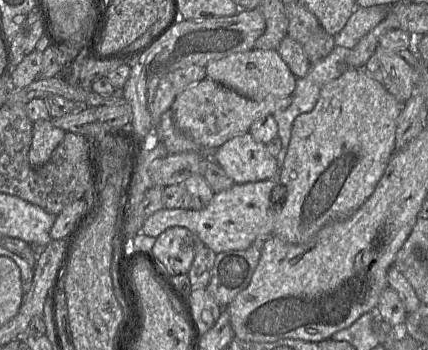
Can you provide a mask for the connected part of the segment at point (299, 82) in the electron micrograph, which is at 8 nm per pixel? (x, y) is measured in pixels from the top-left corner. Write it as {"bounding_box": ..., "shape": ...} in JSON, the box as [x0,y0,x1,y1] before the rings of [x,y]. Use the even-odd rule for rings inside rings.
{"bounding_box":[273,45,350,171],"shape":[[[335,45],[326,57],[311,64],[306,76],[296,78],[296,88],[291,95],[291,104],[273,114],[278,125],[277,137],[282,144],[281,151],[276,156],[278,171],[283,165],[287,152],[293,121],[298,115],[310,112],[320,97],[322,87],[347,70],[346,57],[349,52],[350,48]]]}

